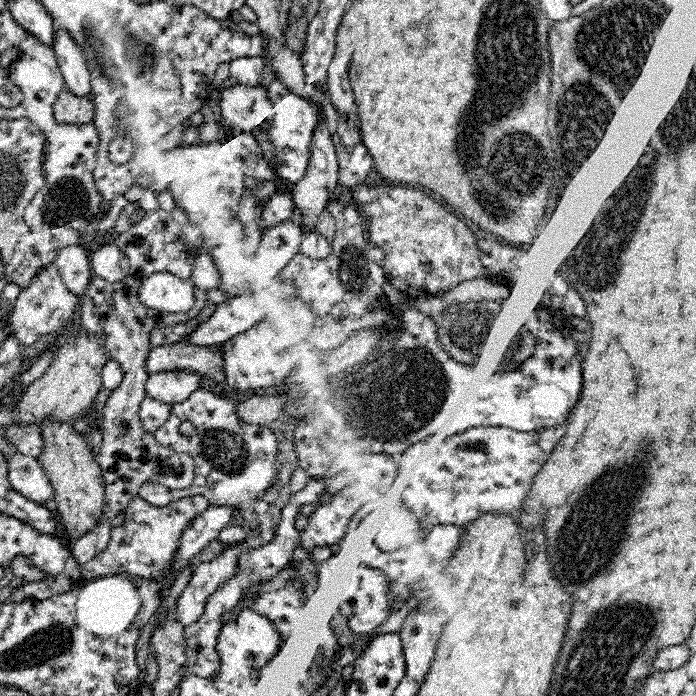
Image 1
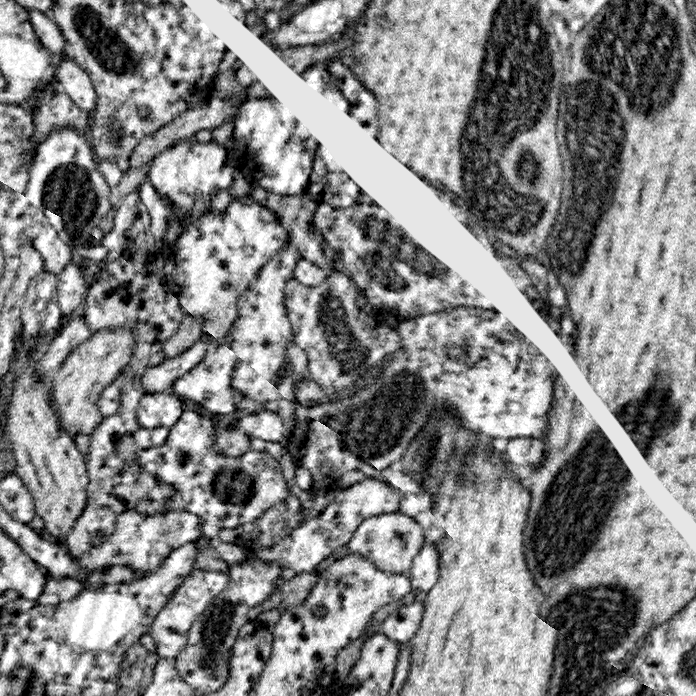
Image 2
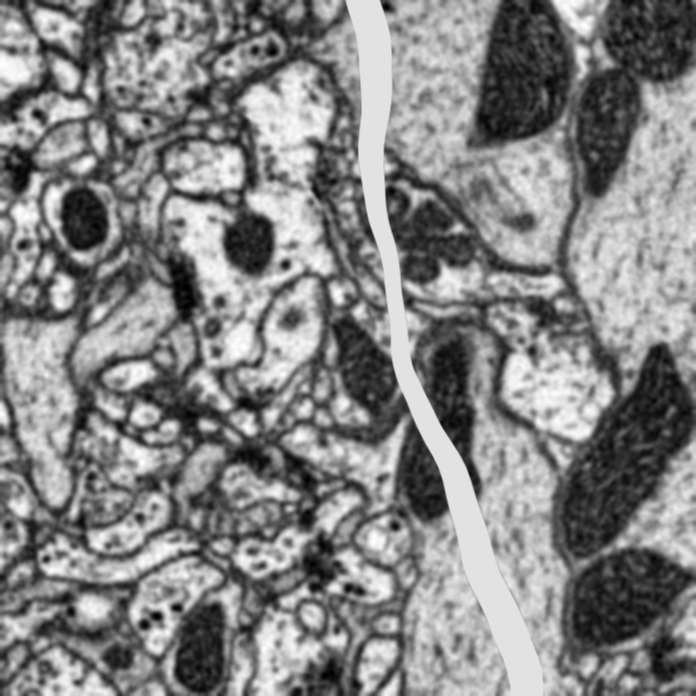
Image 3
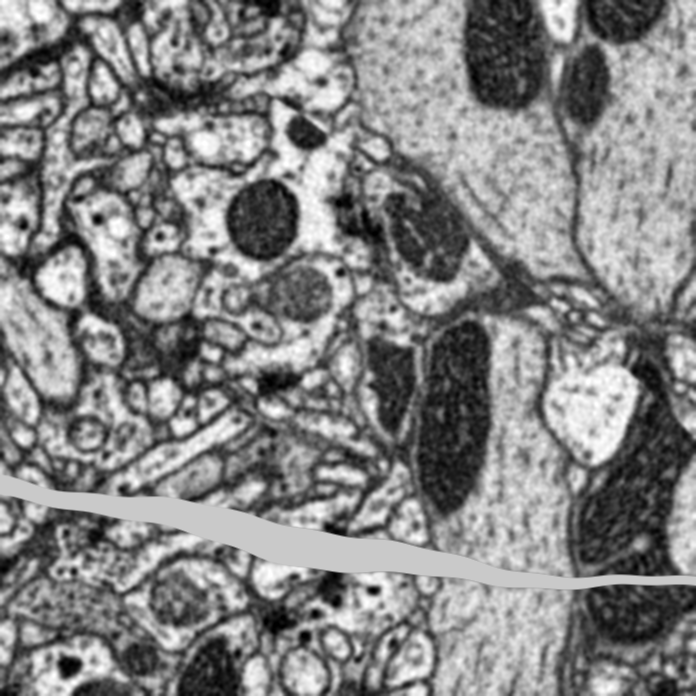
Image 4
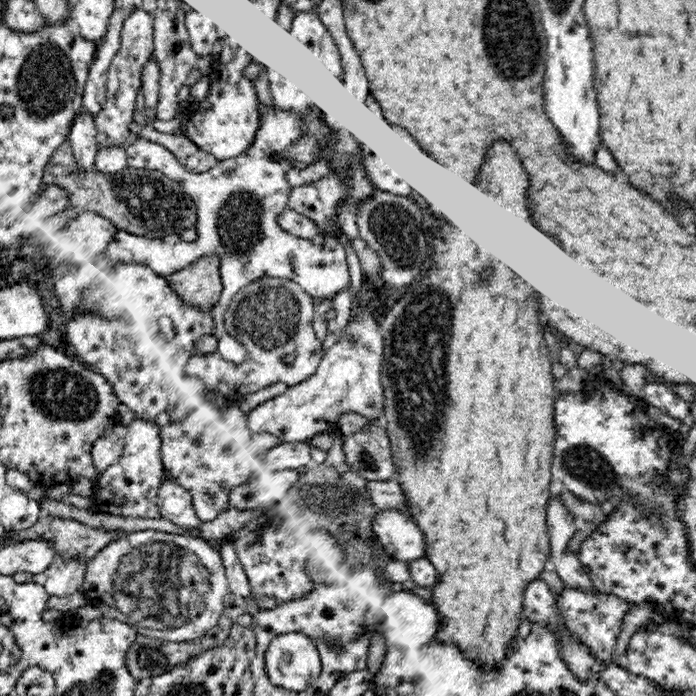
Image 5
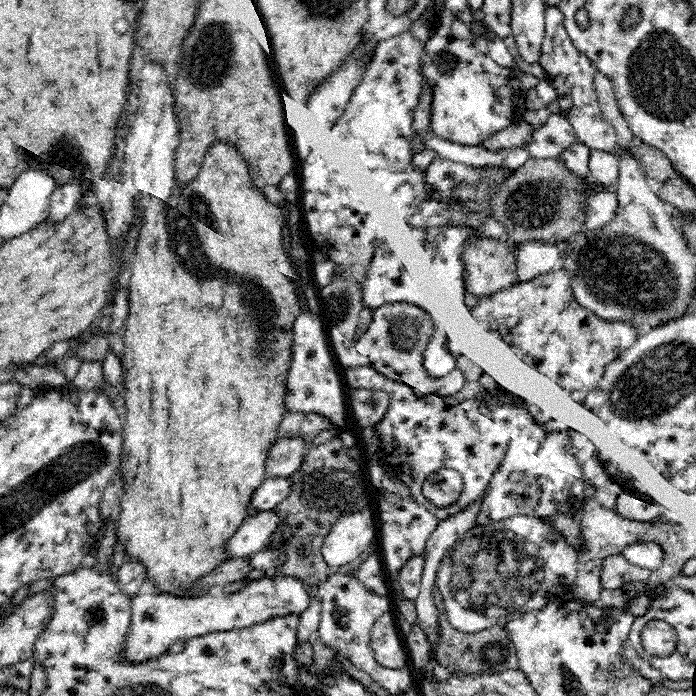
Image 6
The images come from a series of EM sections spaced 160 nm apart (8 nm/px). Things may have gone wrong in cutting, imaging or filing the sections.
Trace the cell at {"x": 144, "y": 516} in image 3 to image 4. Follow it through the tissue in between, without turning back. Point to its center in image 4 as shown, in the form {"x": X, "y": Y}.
{"x": 130, "y": 532}

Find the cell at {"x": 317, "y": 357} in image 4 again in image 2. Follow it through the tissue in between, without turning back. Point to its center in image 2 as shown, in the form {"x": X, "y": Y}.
{"x": 253, "y": 358}

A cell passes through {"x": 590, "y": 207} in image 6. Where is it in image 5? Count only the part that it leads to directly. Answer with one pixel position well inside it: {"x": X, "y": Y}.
{"x": 87, "y": 236}

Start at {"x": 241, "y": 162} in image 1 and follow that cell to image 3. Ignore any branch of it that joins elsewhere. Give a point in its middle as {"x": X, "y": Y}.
{"x": 197, "y": 168}

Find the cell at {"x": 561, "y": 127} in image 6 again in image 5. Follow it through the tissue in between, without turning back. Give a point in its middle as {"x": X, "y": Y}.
{"x": 237, "y": 203}

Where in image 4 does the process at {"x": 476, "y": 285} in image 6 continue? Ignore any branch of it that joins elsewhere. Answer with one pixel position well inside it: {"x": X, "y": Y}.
{"x": 164, "y": 294}

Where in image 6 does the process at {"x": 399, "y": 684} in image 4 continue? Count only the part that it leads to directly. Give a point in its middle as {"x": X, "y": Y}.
{"x": 157, "y": 622}

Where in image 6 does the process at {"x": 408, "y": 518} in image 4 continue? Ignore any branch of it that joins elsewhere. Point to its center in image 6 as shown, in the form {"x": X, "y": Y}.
{"x": 251, "y": 536}

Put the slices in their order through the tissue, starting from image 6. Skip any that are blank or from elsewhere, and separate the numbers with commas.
6, 5, 4, 3, 2, 1

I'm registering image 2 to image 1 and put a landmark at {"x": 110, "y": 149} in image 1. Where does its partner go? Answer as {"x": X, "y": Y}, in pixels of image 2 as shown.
{"x": 109, "y": 140}

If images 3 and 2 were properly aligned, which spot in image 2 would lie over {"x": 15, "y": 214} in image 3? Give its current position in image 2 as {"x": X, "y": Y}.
{"x": 22, "y": 213}

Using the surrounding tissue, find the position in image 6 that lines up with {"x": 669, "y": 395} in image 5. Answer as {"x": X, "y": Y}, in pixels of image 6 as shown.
{"x": 0, "y": 383}

